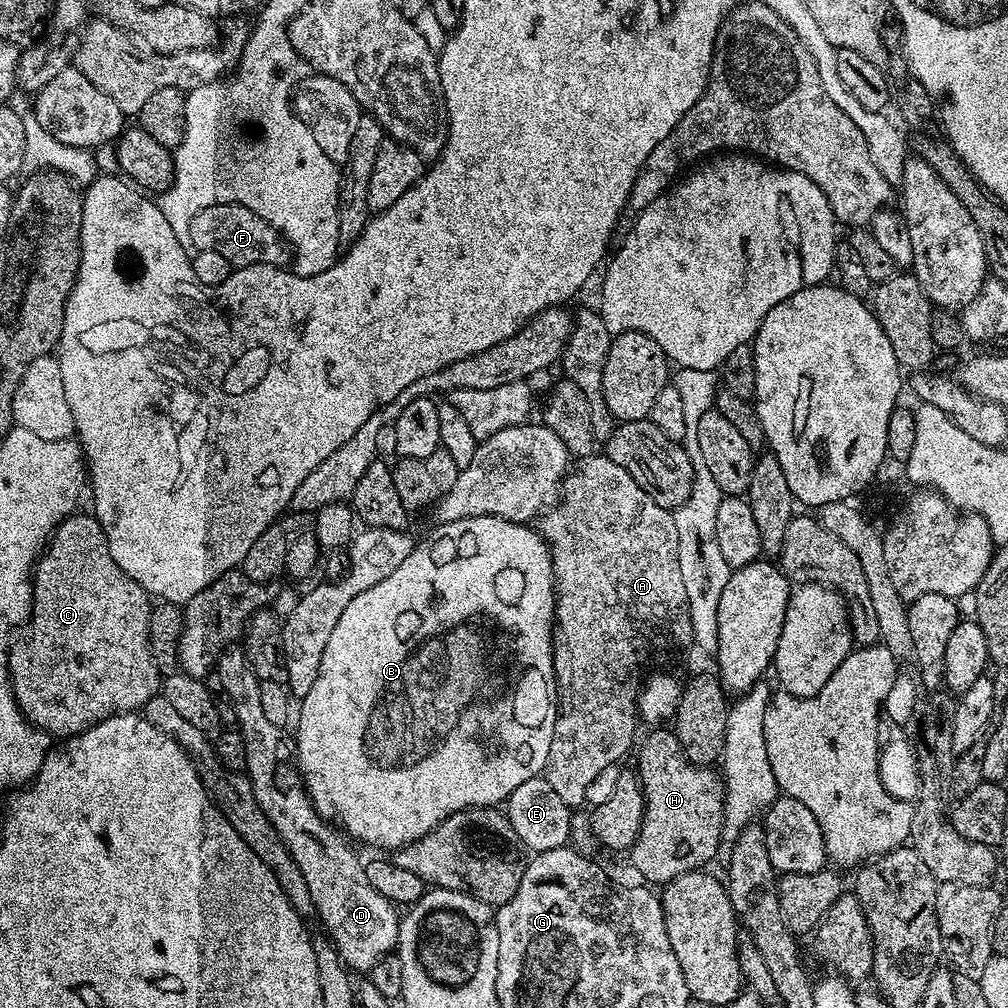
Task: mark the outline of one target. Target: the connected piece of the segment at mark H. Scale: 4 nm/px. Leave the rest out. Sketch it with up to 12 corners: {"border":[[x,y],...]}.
{"border":[[675,731],[639,741],[644,821],[630,849],[652,886],[722,848],[724,782]]}

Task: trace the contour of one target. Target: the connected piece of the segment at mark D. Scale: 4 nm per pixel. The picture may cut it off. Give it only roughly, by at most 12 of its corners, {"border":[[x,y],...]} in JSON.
{"border":[[243,647],[216,662],[258,806],[353,973],[399,945],[397,905],[316,813]]}

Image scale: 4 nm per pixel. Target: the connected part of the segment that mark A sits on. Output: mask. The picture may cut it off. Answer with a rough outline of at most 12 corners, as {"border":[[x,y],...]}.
{"border":[[586,456],[538,520],[573,810],[692,635],[673,513]]}

